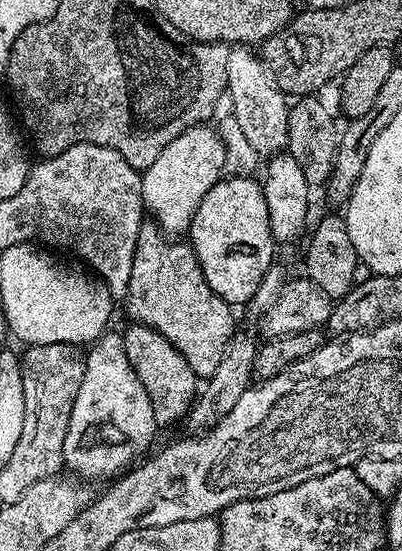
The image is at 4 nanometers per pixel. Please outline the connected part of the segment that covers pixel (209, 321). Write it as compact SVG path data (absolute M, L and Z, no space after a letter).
M145 222L138 230L130 286L122 304L128 307L129 321L158 330L158 334L186 358L190 370L194 370L198 378L210 377L218 370L226 346L238 331L238 324L232 317L233 305L210 290L191 243L169 236L155 222Z

